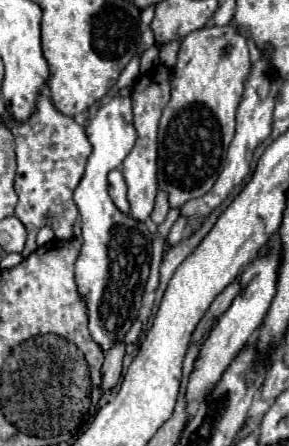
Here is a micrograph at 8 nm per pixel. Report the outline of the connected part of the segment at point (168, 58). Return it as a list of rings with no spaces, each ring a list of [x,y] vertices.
[[[175,40],[175,42],[171,42],[171,44],[165,44],[163,48],[161,48],[161,62],[165,64],[165,66],[175,66],[175,62],[177,62],[177,50],[179,50],[179,40]]]

